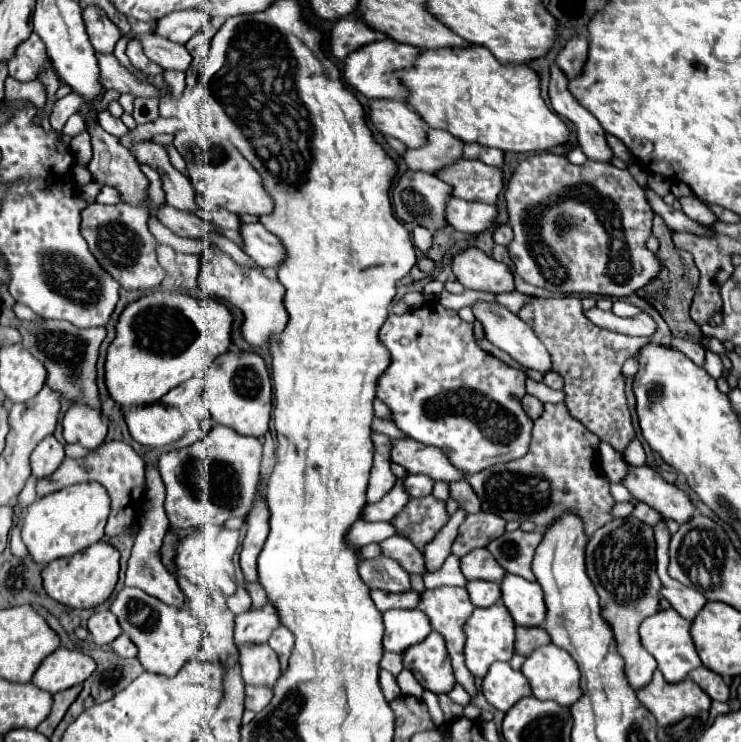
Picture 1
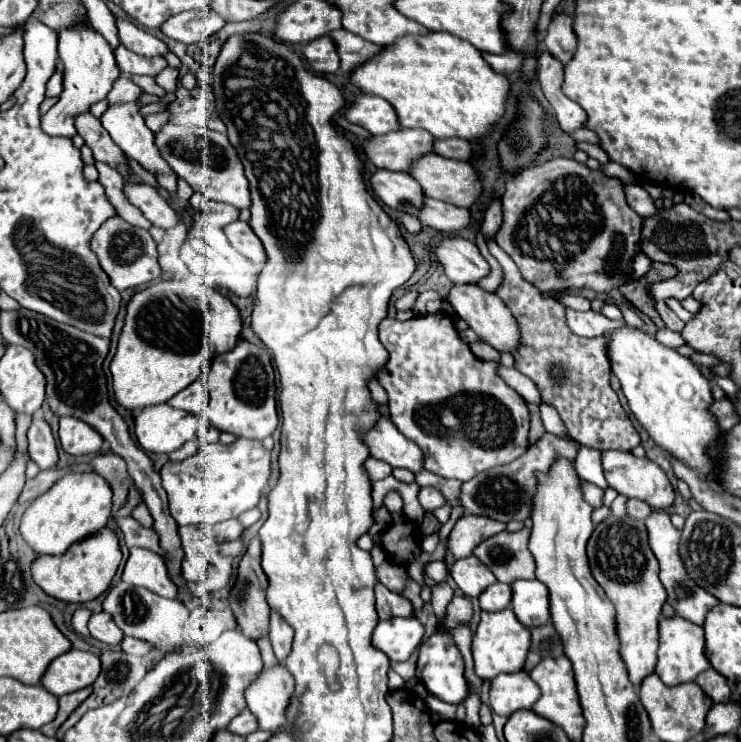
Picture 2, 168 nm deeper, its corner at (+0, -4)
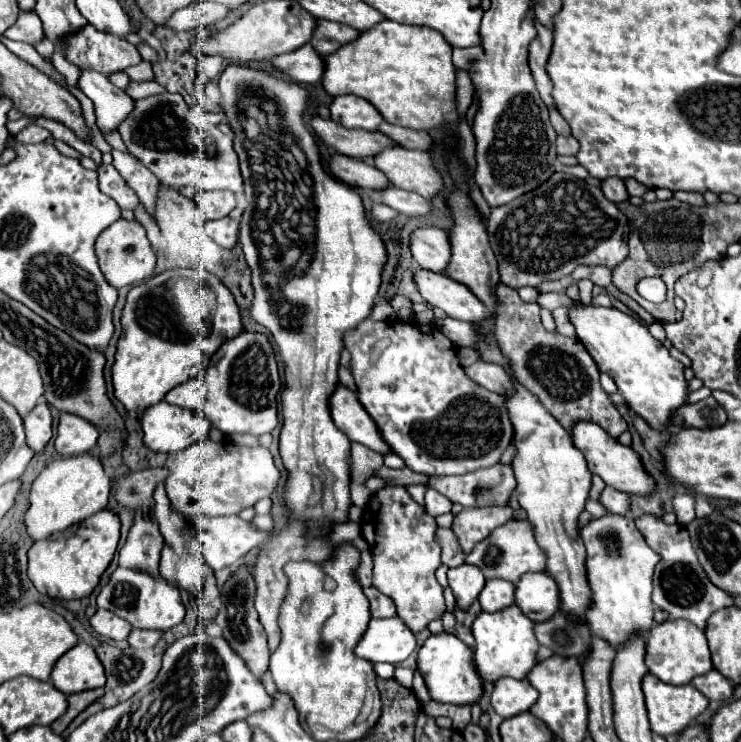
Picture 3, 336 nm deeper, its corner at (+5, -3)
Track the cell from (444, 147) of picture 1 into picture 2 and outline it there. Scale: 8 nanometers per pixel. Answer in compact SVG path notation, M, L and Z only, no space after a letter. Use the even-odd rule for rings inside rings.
M398 129L380 137L374 137L364 145L368 159L390 171L408 171L412 161L432 153L432 141L436 141L426 129Z

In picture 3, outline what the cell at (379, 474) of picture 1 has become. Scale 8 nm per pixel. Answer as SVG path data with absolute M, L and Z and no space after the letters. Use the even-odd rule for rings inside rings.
M385 486L379 492L375 492L367 502L367 524L371 526L371 532L361 532L365 542L371 548L373 556L373 588L389 596L397 606L397 616L413 630L413 634L423 632L431 620L439 620L445 612L445 600L443 600L443 588L435 578L435 570L441 566L441 546L435 540L437 522L427 510L417 504L411 494L405 488L399 486Z

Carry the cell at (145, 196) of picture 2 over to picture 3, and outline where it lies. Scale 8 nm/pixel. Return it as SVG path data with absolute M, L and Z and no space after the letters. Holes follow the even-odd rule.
M101 164L97 172L99 172L99 190L111 196L121 208L133 210L139 204L139 198L135 196L135 192L127 186L123 176L111 164Z

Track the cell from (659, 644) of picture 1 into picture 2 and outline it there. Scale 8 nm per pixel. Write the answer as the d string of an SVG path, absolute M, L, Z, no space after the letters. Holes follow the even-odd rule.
M662 617L658 623L658 635L660 635L660 645L658 645L658 663L656 663L656 673L666 685L680 685L694 681L698 673L706 671L710 667L706 655L704 655L704 629L684 621L682 617Z

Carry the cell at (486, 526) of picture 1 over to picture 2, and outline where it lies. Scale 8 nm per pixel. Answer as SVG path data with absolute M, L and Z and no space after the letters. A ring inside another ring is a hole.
M464 513L464 517L460 517L456 521L456 525L450 533L450 551L456 559L468 557L468 555L472 555L476 545L480 545L482 541L486 541L488 537L492 537L504 529L506 529L506 523Z

